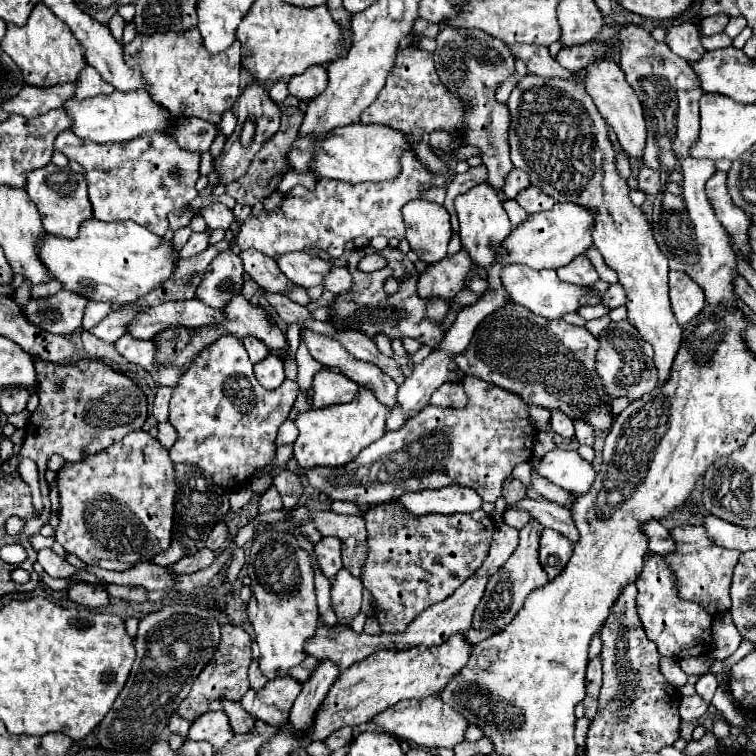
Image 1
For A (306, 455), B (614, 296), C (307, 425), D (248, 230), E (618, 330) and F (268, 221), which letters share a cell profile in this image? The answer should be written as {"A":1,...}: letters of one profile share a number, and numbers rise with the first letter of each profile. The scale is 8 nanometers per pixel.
{"A":1,"B":2,"C":1,"D":3,"E":4,"F":3}

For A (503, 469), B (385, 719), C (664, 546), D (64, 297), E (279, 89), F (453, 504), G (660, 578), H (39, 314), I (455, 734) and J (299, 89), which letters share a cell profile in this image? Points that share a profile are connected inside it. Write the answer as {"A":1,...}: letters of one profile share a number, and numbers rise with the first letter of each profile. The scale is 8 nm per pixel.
{"A":1,"B":2,"C":3,"D":4,"E":5,"F":6,"G":7,"H":4,"I":2,"J":8}

